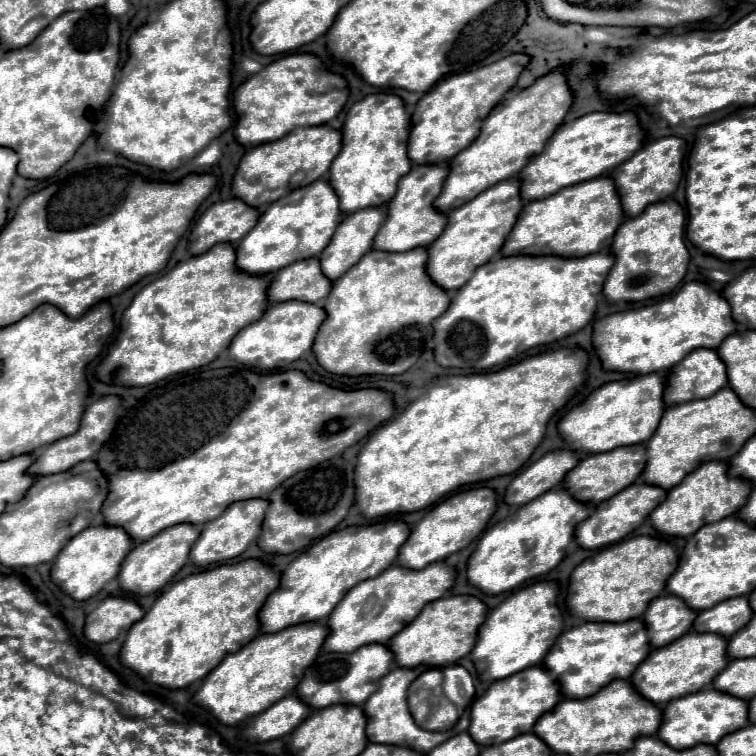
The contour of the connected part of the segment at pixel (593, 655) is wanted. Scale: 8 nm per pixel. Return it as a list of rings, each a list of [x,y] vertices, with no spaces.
[[[640,618],[628,622],[584,622],[560,634],[560,640],[556,640],[542,666],[560,680],[560,688],[566,698],[588,698],[612,680],[628,680],[646,660],[648,652],[650,634],[648,626]]]

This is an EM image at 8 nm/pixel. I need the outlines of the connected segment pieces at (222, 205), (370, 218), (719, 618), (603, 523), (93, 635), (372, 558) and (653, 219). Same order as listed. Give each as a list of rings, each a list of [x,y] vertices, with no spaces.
[[[240,198],[216,202],[196,222],[196,226],[194,226],[192,234],[190,234],[190,250],[194,254],[202,254],[202,252],[206,252],[208,248],[212,248],[218,242],[236,244],[236,242],[240,242],[240,236],[246,236],[256,226],[258,218],[260,218],[260,210],[244,204],[244,200],[240,200]]]
[[[376,206],[348,214],[340,222],[330,244],[320,254],[322,272],[330,280],[340,278],[352,264],[356,264],[356,260],[360,260],[360,256],[364,256],[364,252],[374,248],[374,238],[380,224],[384,224],[384,216],[388,216],[386,208]]]
[[[738,596],[732,600],[724,600],[716,604],[714,608],[698,612],[694,620],[696,632],[714,632],[724,638],[734,636],[738,630],[742,630],[752,618],[752,608],[748,604],[746,596]]]
[[[638,480],[636,484],[628,486],[624,492],[618,492],[616,496],[612,496],[612,500],[604,500],[604,504],[598,504],[594,514],[576,526],[576,542],[582,548],[594,550],[594,548],[602,548],[602,546],[624,540],[630,532],[634,532],[636,528],[640,528],[644,524],[644,520],[650,516],[650,512],[660,502],[666,500],[666,494],[668,492],[664,488]]]
[[[108,596],[96,610],[88,614],[84,636],[96,644],[110,642],[128,632],[128,628],[142,616],[144,610],[136,600],[124,596]]]
[[[388,520],[388,522],[376,522],[376,524],[362,524],[362,526],[348,526],[344,530],[336,530],[328,536],[324,536],[316,546],[310,546],[304,554],[300,554],[290,566],[282,572],[282,582],[276,592],[272,592],[260,610],[260,624],[262,632],[278,632],[282,628],[288,628],[292,624],[302,622],[314,622],[314,620],[326,620],[328,612],[336,608],[336,604],[344,598],[344,592],[348,588],[354,588],[360,580],[368,580],[372,576],[378,576],[386,568],[390,568],[396,562],[396,556],[400,548],[404,546],[404,540],[408,540],[410,526],[402,520]]]
[[[664,200],[660,204],[650,204],[640,216],[628,218],[616,232],[614,244],[610,252],[616,256],[616,262],[604,282],[604,296],[610,302],[642,302],[650,298],[660,298],[672,294],[678,284],[684,280],[690,264],[690,254],[684,242],[684,232],[686,232],[686,212],[676,200]]]

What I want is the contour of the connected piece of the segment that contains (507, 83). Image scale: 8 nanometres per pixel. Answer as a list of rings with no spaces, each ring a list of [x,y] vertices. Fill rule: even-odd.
[[[510,54],[494,64],[452,74],[440,80],[418,104],[412,114],[414,128],[408,138],[408,156],[414,164],[430,164],[430,162],[446,162],[462,152],[476,140],[480,134],[480,124],[486,120],[488,112],[504,98],[508,90],[512,90],[518,82],[520,72],[532,60],[528,54]]]

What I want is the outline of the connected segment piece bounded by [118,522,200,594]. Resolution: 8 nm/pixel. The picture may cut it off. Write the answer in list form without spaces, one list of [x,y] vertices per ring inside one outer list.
[[[182,522],[182,524],[176,524],[176,526],[170,526],[170,528],[162,530],[160,534],[156,534],[150,540],[138,542],[130,550],[126,560],[122,562],[122,568],[120,568],[120,574],[118,574],[120,588],[126,590],[126,592],[132,592],[132,594],[152,594],[152,592],[160,590],[186,564],[190,546],[198,540],[198,536],[200,536],[200,532],[192,524]]]

